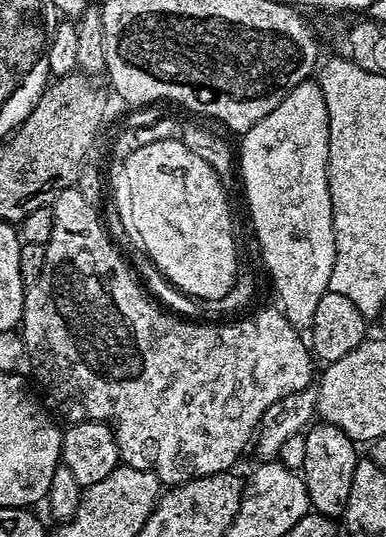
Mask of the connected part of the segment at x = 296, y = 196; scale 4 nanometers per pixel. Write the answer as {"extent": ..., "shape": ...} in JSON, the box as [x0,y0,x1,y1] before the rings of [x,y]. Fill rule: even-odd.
{"extent":[237,80,335,332],"shape":[[[308,80],[293,88],[269,116],[257,120],[253,128],[242,131],[243,143],[237,146],[237,174],[243,177],[243,194],[247,197],[247,210],[251,213],[251,226],[255,229],[255,238],[259,241],[259,250],[263,253],[263,266],[267,269],[267,274],[271,277],[271,282],[275,285],[275,294],[279,297],[278,309],[282,310],[284,318],[290,326],[303,332],[310,327],[313,320],[313,312],[317,310],[317,304],[321,301],[321,296],[329,289],[329,276],[333,276],[333,264],[335,263],[335,229],[333,228],[333,208],[331,207],[331,193],[327,183],[327,165],[329,164],[329,112],[325,108],[325,96],[321,92],[318,81]]]}

